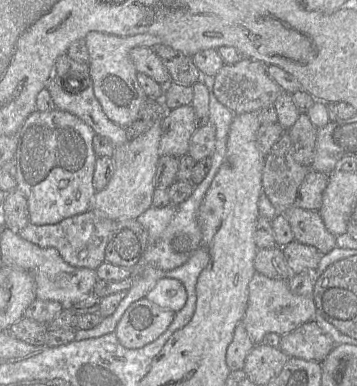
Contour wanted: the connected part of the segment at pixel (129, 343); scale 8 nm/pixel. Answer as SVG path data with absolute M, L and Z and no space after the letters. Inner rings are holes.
M144 297L129 305L114 333L125 348L142 348L156 340L171 324L174 316L175 312L162 309Z

